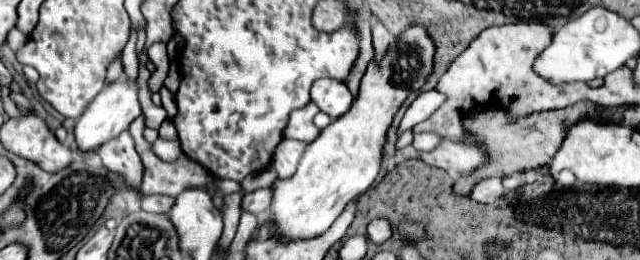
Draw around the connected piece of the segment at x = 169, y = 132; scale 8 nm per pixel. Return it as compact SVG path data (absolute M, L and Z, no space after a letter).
M171 119L163 121L163 125L159 129L159 137L167 139L167 141L177 141L177 129L175 129L175 125L173 125Z

